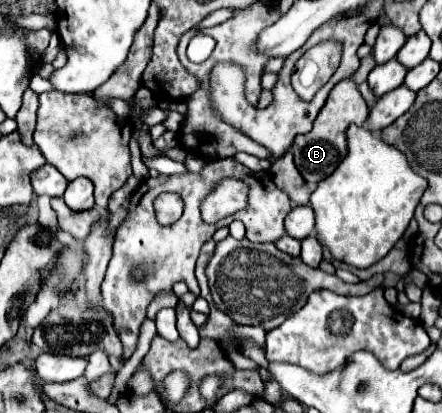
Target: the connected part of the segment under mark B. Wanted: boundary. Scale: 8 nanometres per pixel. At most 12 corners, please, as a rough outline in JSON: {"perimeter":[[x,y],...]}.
{"perimeter":[[352,79],[326,99],[314,129],[292,143],[294,163],[316,185],[344,161],[346,129],[368,119]]}

